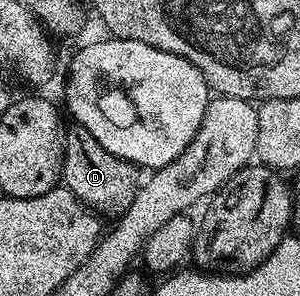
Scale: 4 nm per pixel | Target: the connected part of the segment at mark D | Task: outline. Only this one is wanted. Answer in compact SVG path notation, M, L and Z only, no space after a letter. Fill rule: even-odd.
M77 124L71 127L71 130L69 127L64 134L61 181L83 206L99 216L107 214L110 220L117 219L136 196L140 185L139 171L134 163L126 162L120 156L112 156L112 152L108 152L108 148L104 148L104 144L100 144L100 140L92 136L92 132Z

